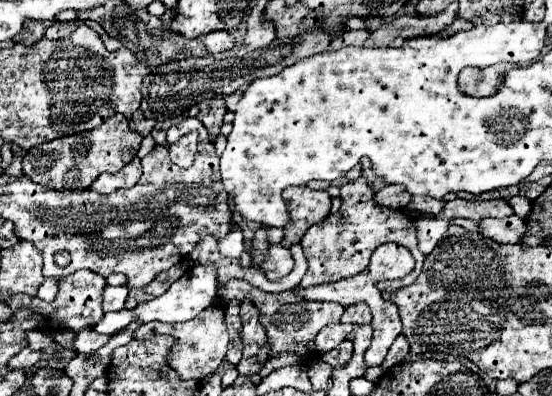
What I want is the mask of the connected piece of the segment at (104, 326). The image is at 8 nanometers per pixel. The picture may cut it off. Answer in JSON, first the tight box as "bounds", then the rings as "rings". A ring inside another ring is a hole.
{"bounds":[94,263,218,335],"rings":[[[202,263],[202,265],[192,267],[190,271],[186,271],[186,275],[182,275],[178,281],[174,281],[164,295],[154,297],[150,301],[142,301],[134,309],[126,309],[124,307],[118,313],[106,313],[102,317],[102,321],[98,325],[94,325],[94,331],[96,333],[112,335],[112,333],[116,333],[118,329],[124,329],[128,323],[132,323],[136,319],[140,319],[142,323],[148,323],[148,321],[160,321],[160,323],[190,321],[198,313],[202,313],[206,307],[210,307],[210,303],[216,301],[216,295],[218,295],[218,273],[214,271],[214,265],[212,263]]]}

